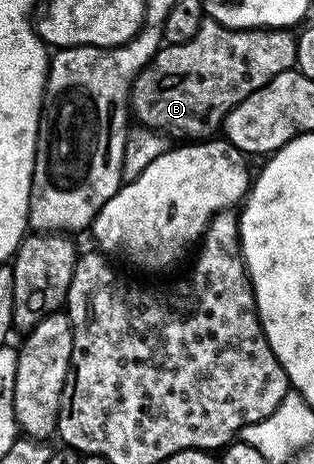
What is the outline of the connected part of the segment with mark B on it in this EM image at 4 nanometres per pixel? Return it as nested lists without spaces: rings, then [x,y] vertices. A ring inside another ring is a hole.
[[[205,20],[193,36],[180,46],[164,45],[155,54],[155,58],[135,78],[131,86],[130,113],[140,127],[157,130],[164,136],[175,140],[207,140],[220,133],[223,121],[229,112],[245,96],[253,96],[257,88],[265,88],[273,76],[295,66],[297,56],[296,35],[290,29],[285,30],[226,30],[221,24]]]

